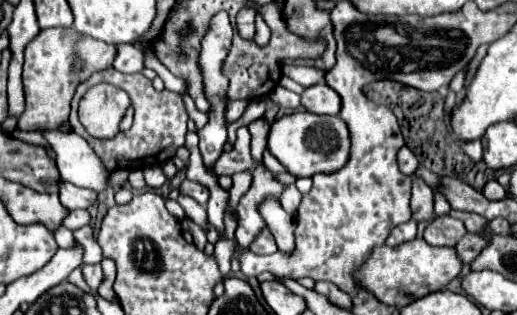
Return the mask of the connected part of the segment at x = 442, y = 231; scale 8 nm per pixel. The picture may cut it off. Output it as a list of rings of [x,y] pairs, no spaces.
[[[438,216],[426,226],[424,240],[432,246],[456,246],[456,242],[464,234],[466,234],[466,228],[460,220],[452,216]]]

